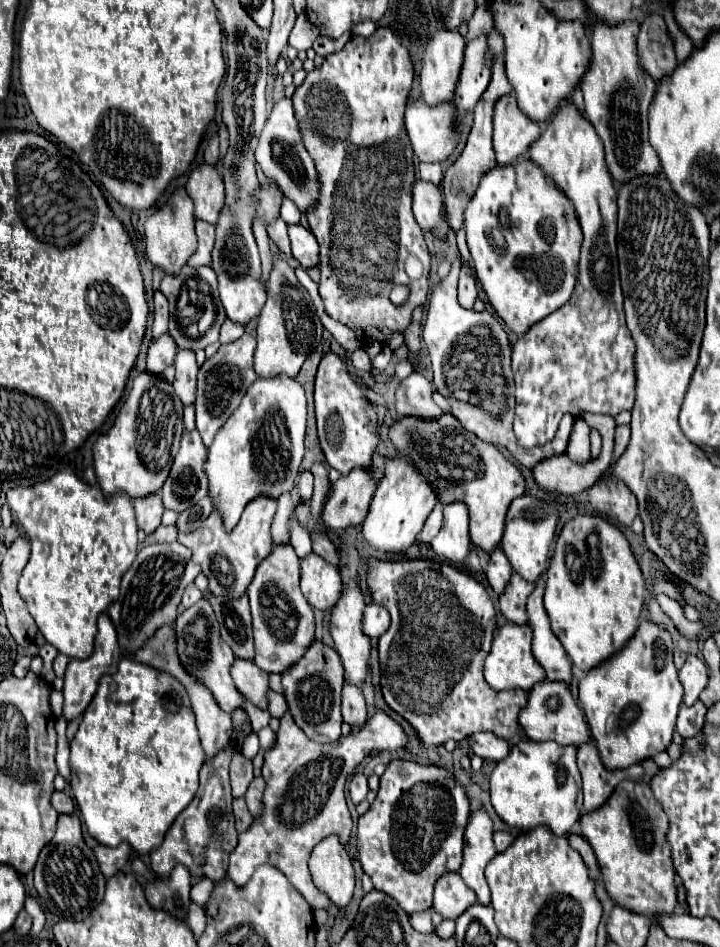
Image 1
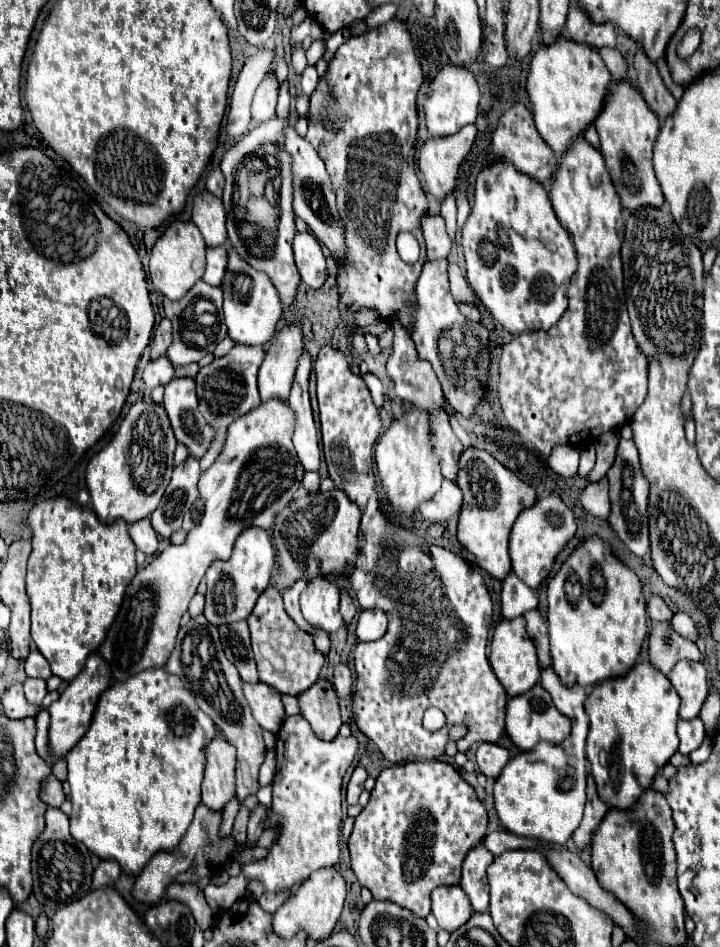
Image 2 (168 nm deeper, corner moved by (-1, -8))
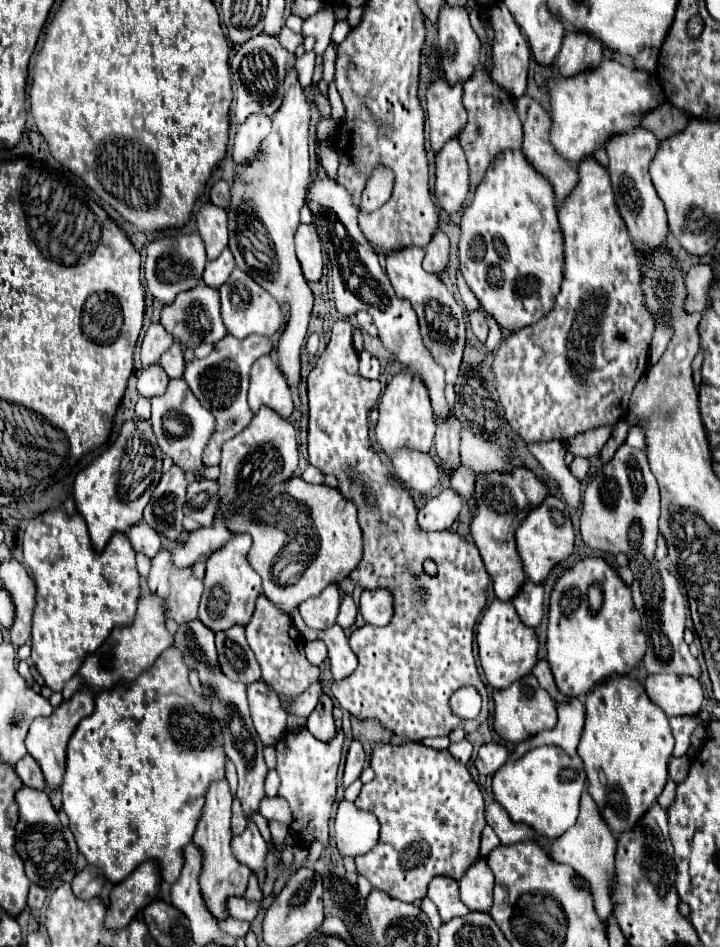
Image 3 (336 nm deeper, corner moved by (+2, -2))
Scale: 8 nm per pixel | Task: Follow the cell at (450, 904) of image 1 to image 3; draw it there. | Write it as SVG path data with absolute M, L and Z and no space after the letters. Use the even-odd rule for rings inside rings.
M435 877L429 885L427 897L437 905L443 923L451 921L453 917L463 917L469 909L463 905L459 897L459 885L451 877Z

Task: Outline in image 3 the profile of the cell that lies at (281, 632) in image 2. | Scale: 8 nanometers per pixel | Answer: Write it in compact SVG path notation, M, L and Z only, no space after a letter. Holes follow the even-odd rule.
M259 595L255 603L255 611L251 621L245 625L245 635L249 641L249 647L253 649L261 671L263 671L263 681L279 693L281 699L285 697L295 697L303 693L311 683L319 679L319 667L309 663L305 653L303 653L303 637L293 625L291 617L281 611L277 605L273 605L265 595Z

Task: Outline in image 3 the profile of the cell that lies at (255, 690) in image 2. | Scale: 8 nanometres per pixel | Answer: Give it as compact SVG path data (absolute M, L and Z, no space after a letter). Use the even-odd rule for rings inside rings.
M261 679L247 685L247 699L253 725L265 745L275 745L287 725L287 713L281 709L279 695Z

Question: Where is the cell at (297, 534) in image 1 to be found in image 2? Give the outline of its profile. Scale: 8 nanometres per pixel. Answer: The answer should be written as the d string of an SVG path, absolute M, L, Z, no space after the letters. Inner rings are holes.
M316 629L314 647L316 647L316 651L322 653L322 655L328 655L328 651L330 651L330 639L328 639L328 635L326 635L324 631L320 631L320 629Z

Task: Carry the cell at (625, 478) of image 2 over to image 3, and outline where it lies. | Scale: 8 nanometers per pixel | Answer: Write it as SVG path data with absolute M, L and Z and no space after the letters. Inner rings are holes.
M623 443L613 459L603 467L601 477L593 477L583 491L581 535L587 547L607 553L625 553L631 557L631 571L635 573L633 601L641 615L643 633L647 635L647 653L643 665L649 673L673 673L699 677L701 669L697 659L689 653L683 641L687 601L675 575L665 569L655 569L657 545L657 519L659 519L659 487L649 469L647 455Z

